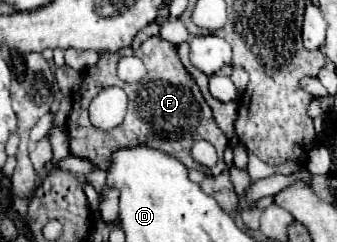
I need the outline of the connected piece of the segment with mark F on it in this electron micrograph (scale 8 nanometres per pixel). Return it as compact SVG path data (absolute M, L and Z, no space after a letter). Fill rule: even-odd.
M149 37L139 49L127 49L127 51L117 51L117 53L101 53L101 61L93 67L87 69L81 87L77 93L73 93L73 109L67 119L67 133L71 139L71 153L75 157L85 157L93 161L99 169L109 169L111 157L117 149L125 147L137 147L137 145L149 145L151 149L161 149L163 153L169 153L171 157L177 157L183 165L187 167L199 167L193 157L191 157L191 147L195 139L205 139L209 141L219 155L219 163L213 169L203 169L205 175L219 175L225 167L223 163L223 149L227 147L227 137L223 131L217 127L209 105L203 101L201 91L197 83L191 79L191 75L185 71L183 63L177 57L175 45L159 39L159 37ZM121 55L135 55L139 57L145 67L147 75L137 81L137 83L125 83L123 89L129 97L129 107L125 121L109 131L97 129L89 121L89 103L93 97L101 91L101 81L117 81L117 61Z

